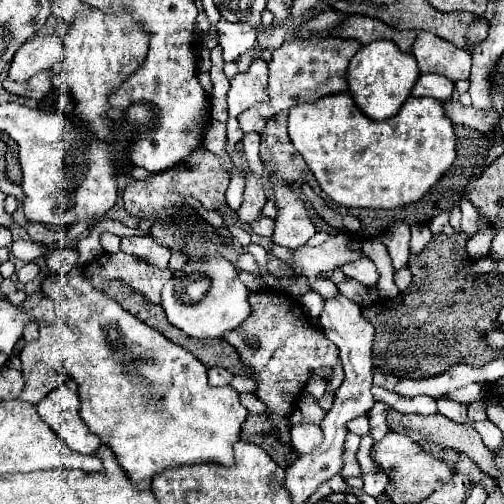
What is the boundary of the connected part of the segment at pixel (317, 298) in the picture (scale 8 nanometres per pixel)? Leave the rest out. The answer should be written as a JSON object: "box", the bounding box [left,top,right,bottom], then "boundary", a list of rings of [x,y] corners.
{"box":[301,291,323,317],"boundary":[[[307,291],[301,295],[301,305],[311,317],[319,317],[319,313],[323,311],[323,297],[315,291]]]}

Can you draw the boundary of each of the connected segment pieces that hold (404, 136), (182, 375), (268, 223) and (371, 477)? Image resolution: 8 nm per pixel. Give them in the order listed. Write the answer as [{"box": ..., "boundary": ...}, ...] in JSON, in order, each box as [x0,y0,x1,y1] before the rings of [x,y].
[{"box":[289,93,455,209],"boundary":[[[345,93],[321,97],[321,101],[301,103],[289,109],[289,137],[295,149],[317,177],[319,187],[343,207],[395,209],[419,201],[455,159],[453,123],[443,111],[443,103],[433,97],[409,97],[401,111],[385,121],[373,121],[357,109],[353,97]]]},{"box":[39,269,249,491],"boundary":[[[81,269],[67,275],[45,277],[41,291],[55,299],[61,323],[39,327],[39,345],[43,361],[67,373],[79,385],[79,415],[103,445],[107,445],[135,489],[147,491],[155,475],[175,465],[217,463],[233,467],[233,445],[239,441],[241,425],[249,411],[241,405],[239,393],[233,387],[211,387],[207,383],[207,367],[187,349],[171,343],[161,333],[129,315],[121,305],[97,291],[83,277]]]},{"box":[251,217,275,237],"boundary":[[[261,217],[259,221],[255,221],[255,223],[251,225],[251,229],[253,229],[257,235],[271,237],[271,235],[273,235],[273,229],[275,229],[275,221],[269,219],[269,217]]]},{"box":[347,471,389,497],"boundary":[[[377,471],[377,473],[361,475],[359,479],[355,479],[355,477],[349,477],[349,479],[347,479],[349,485],[355,485],[355,481],[357,481],[357,485],[361,485],[361,489],[363,489],[367,495],[377,497],[377,495],[381,495],[381,493],[385,491],[385,487],[387,487],[387,483],[389,483],[389,477],[387,477],[385,473],[381,473],[381,471]]]}]

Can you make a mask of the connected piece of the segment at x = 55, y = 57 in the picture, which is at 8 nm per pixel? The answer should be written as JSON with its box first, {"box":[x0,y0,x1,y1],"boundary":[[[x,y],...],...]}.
{"box":[9,37,63,83],"boundary":[[[33,37],[31,41],[23,43],[21,49],[15,53],[11,67],[9,67],[9,79],[23,83],[29,77],[33,77],[39,71],[53,69],[55,63],[63,59],[63,43],[53,37]]]}

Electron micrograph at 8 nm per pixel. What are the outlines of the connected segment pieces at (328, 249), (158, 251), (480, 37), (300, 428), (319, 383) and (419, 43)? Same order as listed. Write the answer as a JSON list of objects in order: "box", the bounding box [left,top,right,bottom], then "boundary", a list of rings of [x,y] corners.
[{"box":[291,233,365,281],"boundary":[[[339,233],[335,239],[319,245],[319,247],[303,245],[303,247],[293,249],[291,267],[299,269],[311,281],[323,271],[333,271],[333,269],[341,267],[343,263],[357,261],[361,257],[365,257],[365,255],[361,251],[353,251],[347,245],[347,237]]]},{"box":[123,235,171,269],"boundary":[[[149,235],[123,237],[123,251],[139,257],[141,261],[145,261],[147,265],[157,267],[157,269],[165,269],[169,263],[169,257],[171,257],[171,253],[163,245],[157,245]]]},{"box":[467,19,489,45],"boundary":[[[479,19],[477,23],[473,23],[473,25],[469,27],[467,43],[469,43],[469,45],[477,45],[477,43],[485,41],[485,37],[487,37],[487,27],[489,27],[489,23],[487,23],[485,19]]]},{"box":[291,425,321,453],"boundary":[[[295,425],[291,429],[291,445],[297,453],[313,453],[321,445],[321,429],[317,425]]]},{"box":[306,375,327,399],"boundary":[[[314,375],[306,386],[306,391],[315,398],[320,399],[326,392],[327,382],[317,375]]]},{"box":[411,31,471,81],"boundary":[[[417,31],[411,53],[417,57],[421,73],[437,73],[451,81],[469,79],[471,53],[455,47],[429,31]]]}]

